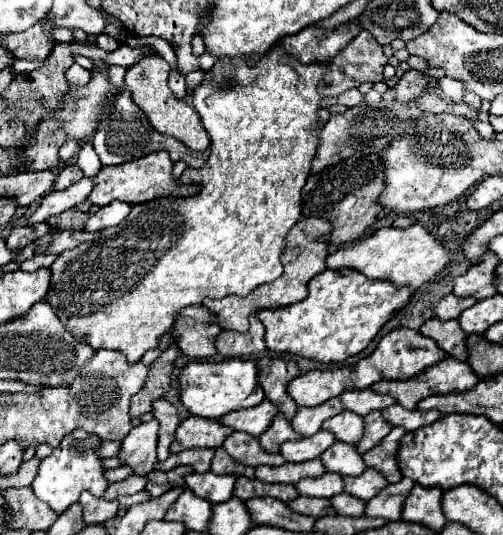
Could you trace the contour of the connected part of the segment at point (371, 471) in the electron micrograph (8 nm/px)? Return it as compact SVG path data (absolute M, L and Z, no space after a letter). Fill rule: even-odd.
M367 468L359 476L345 476L345 492L361 498L365 502L369 502L373 496L377 496L377 492L381 492L387 484L389 482L385 480L385 476L375 468Z

